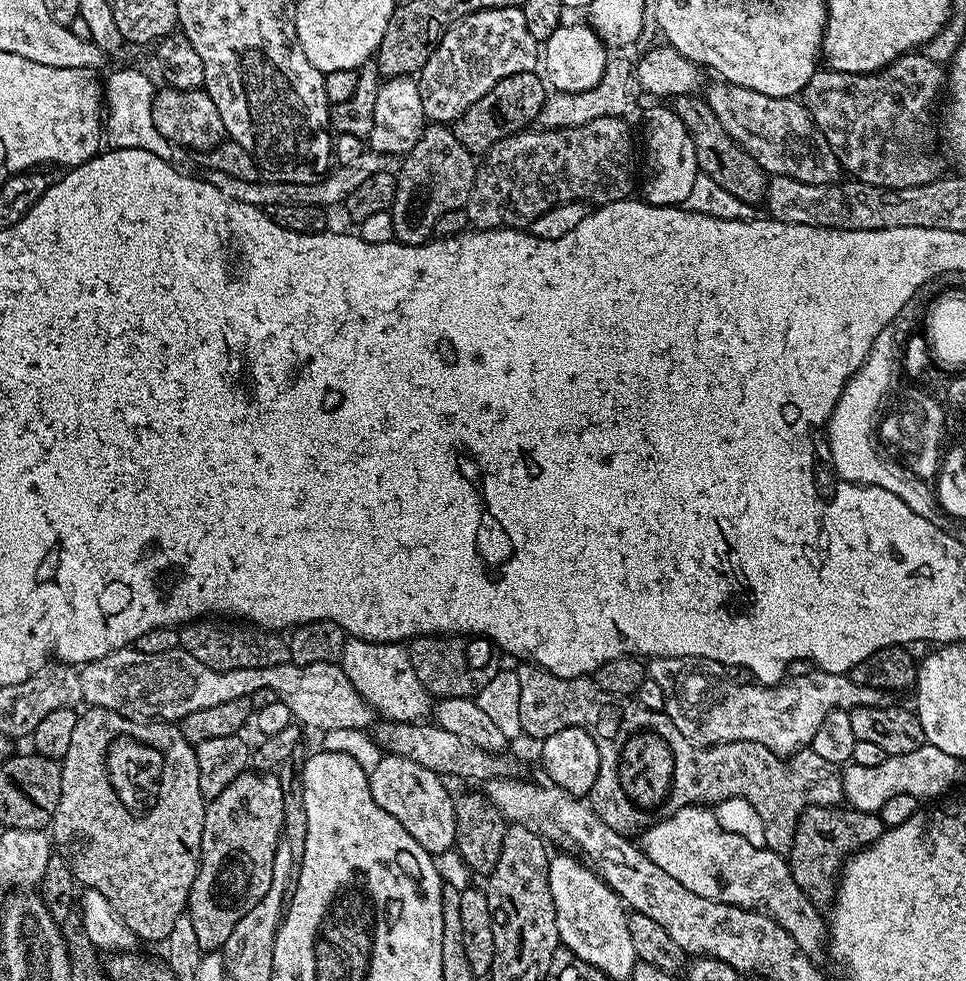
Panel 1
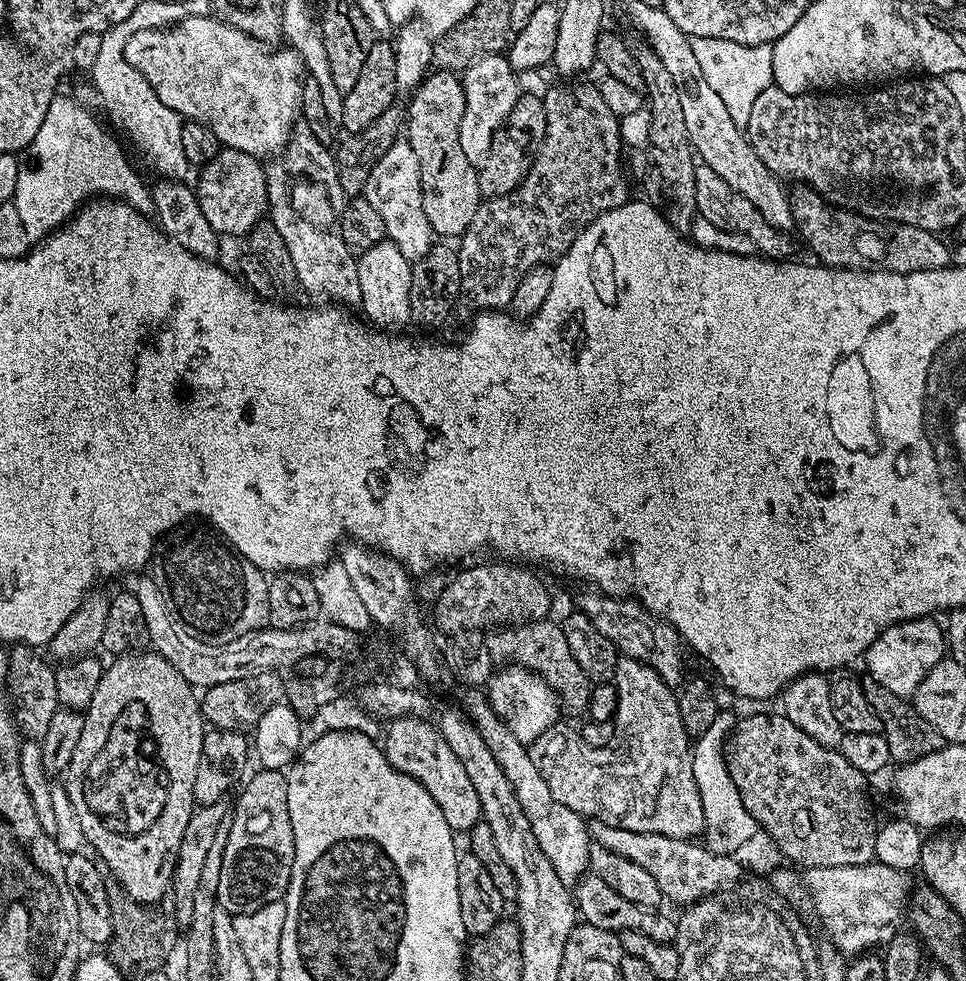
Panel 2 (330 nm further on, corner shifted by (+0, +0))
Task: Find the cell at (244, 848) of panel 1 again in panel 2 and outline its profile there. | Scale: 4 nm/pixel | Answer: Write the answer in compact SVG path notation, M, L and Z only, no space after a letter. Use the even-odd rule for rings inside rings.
M266 768L250 776L230 816L229 841L222 858L221 881L216 894L216 903L233 914L253 912L270 902L283 900L288 895L294 866L294 830L286 802L287 775Z

